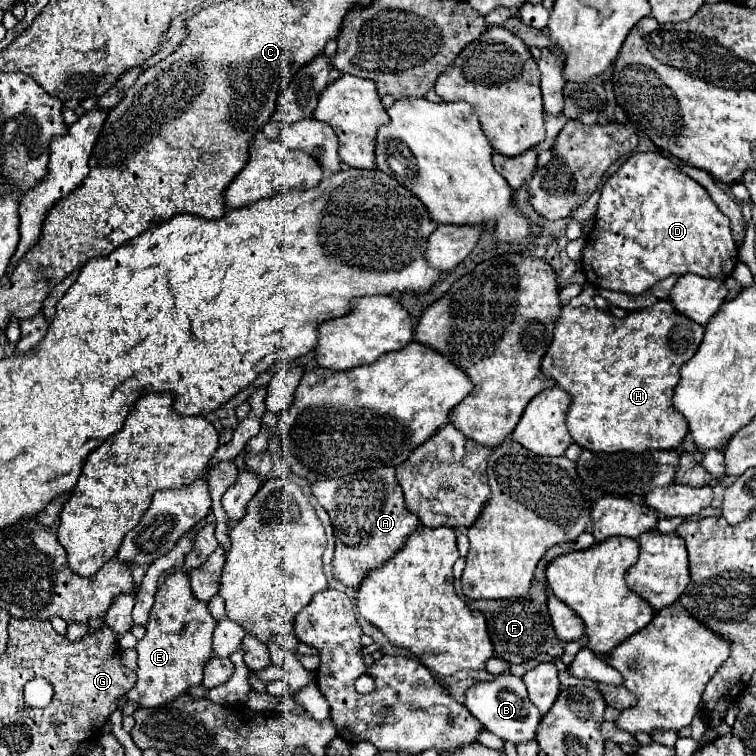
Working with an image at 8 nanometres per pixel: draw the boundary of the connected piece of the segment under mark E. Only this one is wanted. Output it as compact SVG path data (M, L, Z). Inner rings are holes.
M184 572L168 574L154 598L156 602L150 610L146 636L136 644L138 680L128 692L128 700L138 702L142 708L156 708L164 702L172 702L180 694L186 694L190 686L202 684L202 670L212 656L212 632L216 626L206 602L200 602L192 594Z

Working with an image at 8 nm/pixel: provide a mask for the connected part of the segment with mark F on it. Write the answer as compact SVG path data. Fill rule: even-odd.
M534 578L530 592L526 596L514 600L476 600L470 602L470 606L486 616L486 626L496 656L504 658L510 664L524 664L528 660L538 658L540 654L550 654L554 658L560 658L564 654L566 642L562 642L554 632L546 600L548 600L546 584Z

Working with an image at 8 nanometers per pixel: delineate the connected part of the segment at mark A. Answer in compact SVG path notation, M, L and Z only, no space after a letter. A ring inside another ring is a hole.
M382 466L376 470L354 472L336 480L314 482L312 494L328 512L334 526L336 552L332 560L332 574L352 590L358 590L364 574L376 566L382 566L402 548L408 534L420 526L418 518L408 510L404 502L404 494L396 482L394 468Z

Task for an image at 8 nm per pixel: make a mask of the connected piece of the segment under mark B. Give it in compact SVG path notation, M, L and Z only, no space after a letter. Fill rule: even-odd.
M498 674L494 680L486 680L486 682L478 682L472 688L466 690L466 700L464 706L470 710L470 714L474 718L478 718L484 728L496 736L500 736L506 742L518 744L518 742L530 742L532 738L536 738L536 726L540 722L540 712L536 710L536 706L526 698L526 686L522 682L522 678L514 676L514 674Z

